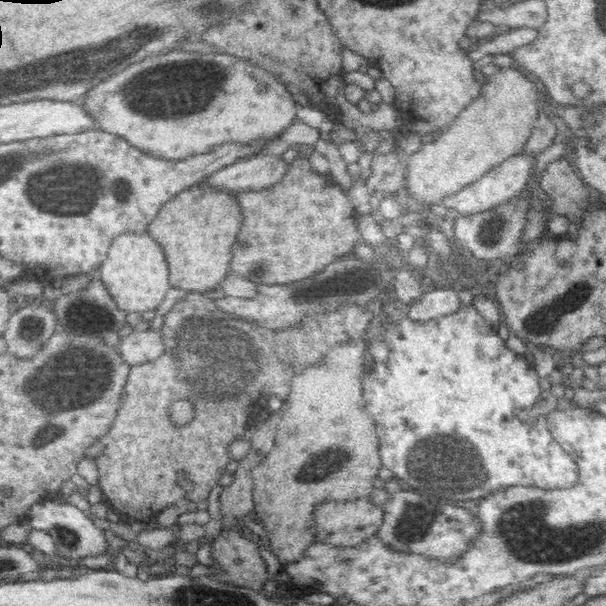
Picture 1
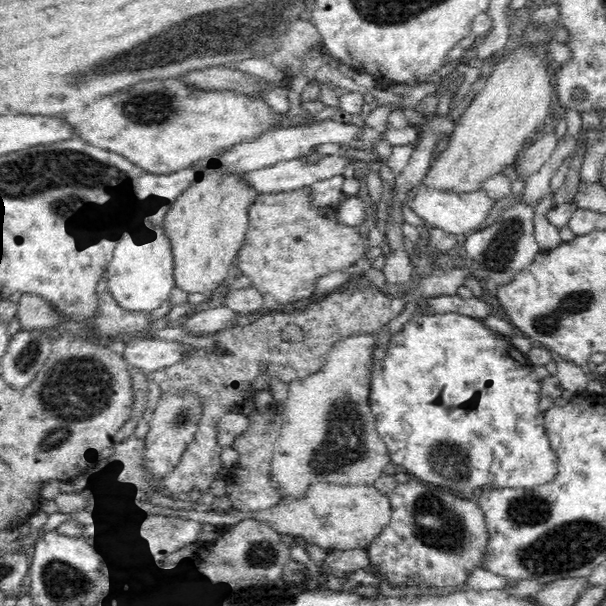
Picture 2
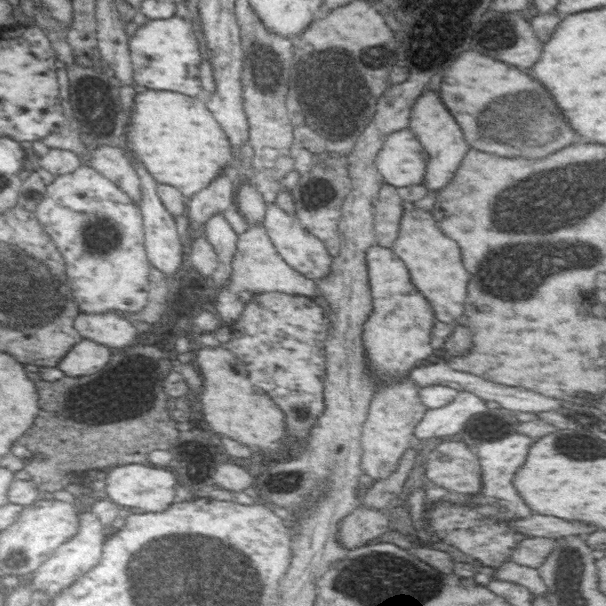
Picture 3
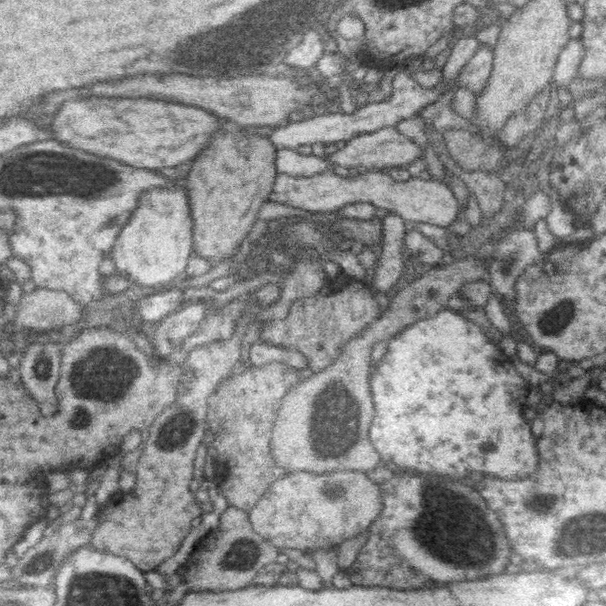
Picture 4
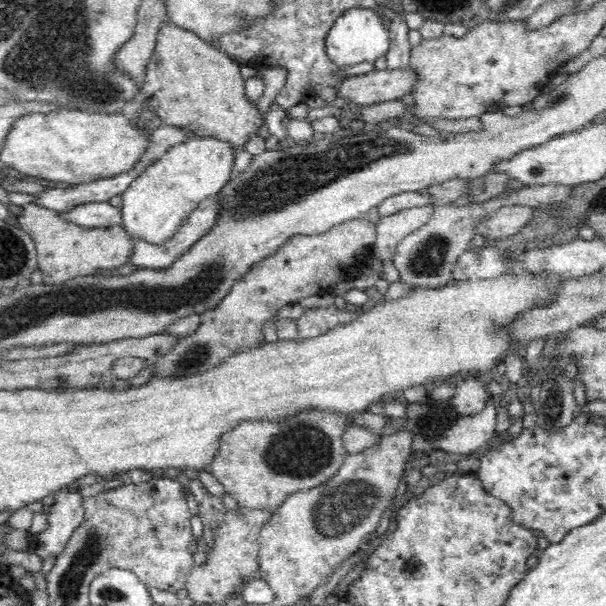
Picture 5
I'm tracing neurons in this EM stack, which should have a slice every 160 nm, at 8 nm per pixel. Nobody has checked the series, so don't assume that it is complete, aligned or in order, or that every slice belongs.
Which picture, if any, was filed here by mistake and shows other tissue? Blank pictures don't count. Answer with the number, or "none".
3

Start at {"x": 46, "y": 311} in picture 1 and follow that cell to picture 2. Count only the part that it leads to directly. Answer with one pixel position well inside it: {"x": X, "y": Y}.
{"x": 27, "y": 354}

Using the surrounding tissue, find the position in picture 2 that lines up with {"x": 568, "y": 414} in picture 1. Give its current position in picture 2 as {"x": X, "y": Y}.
{"x": 575, "y": 407}

